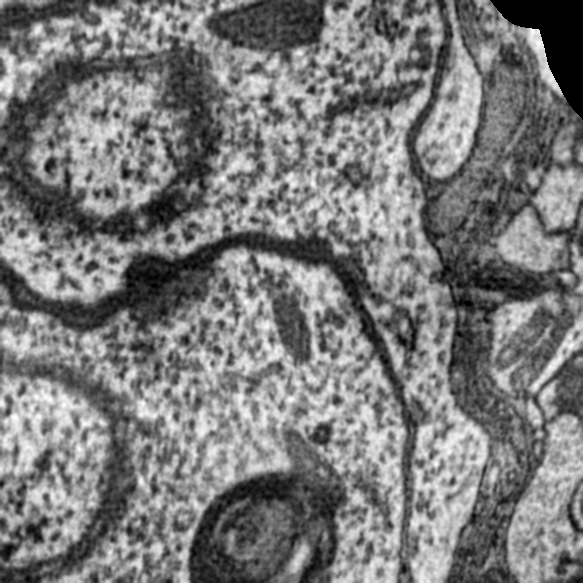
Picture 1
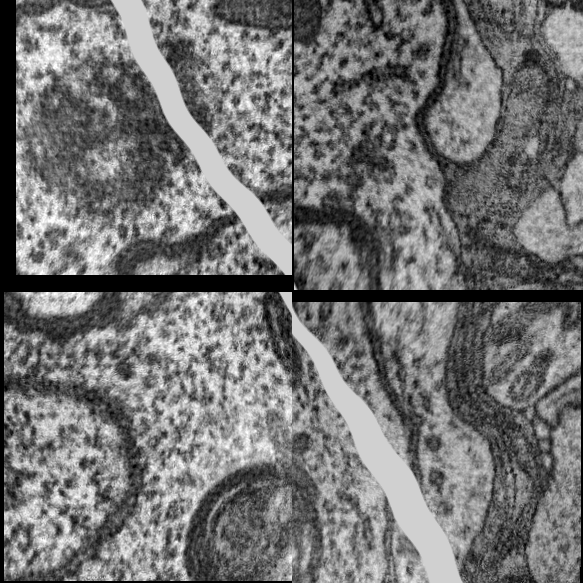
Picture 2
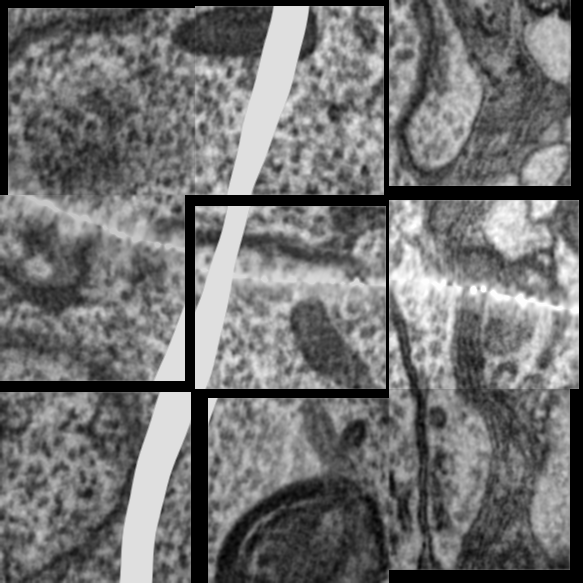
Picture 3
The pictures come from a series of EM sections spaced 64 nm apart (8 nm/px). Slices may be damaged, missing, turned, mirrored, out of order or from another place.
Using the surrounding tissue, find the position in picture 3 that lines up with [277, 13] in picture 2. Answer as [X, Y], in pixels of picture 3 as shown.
[229, 40]

